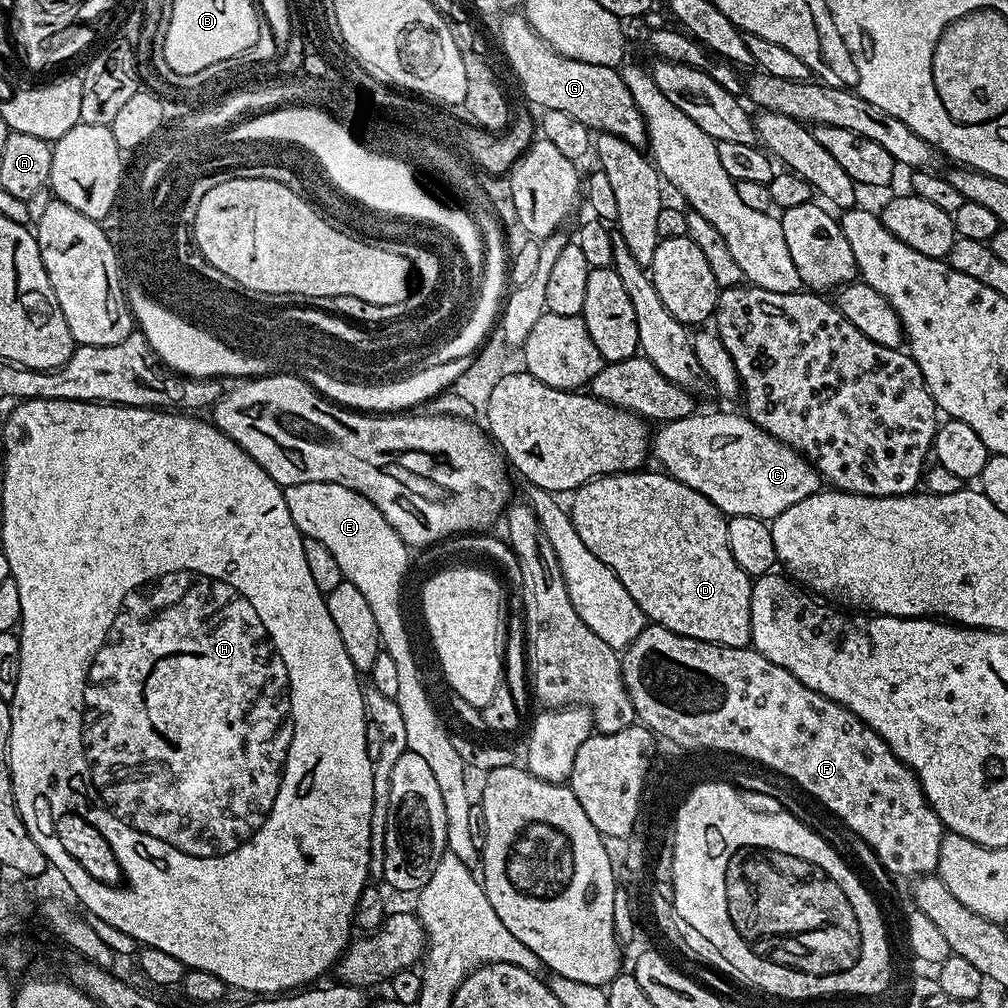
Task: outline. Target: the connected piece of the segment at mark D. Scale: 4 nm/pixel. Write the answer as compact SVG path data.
M648 471L597 476L577 488L570 513L578 537L617 575L651 623L702 642L749 647L754 580L730 554L728 517L667 472Z

